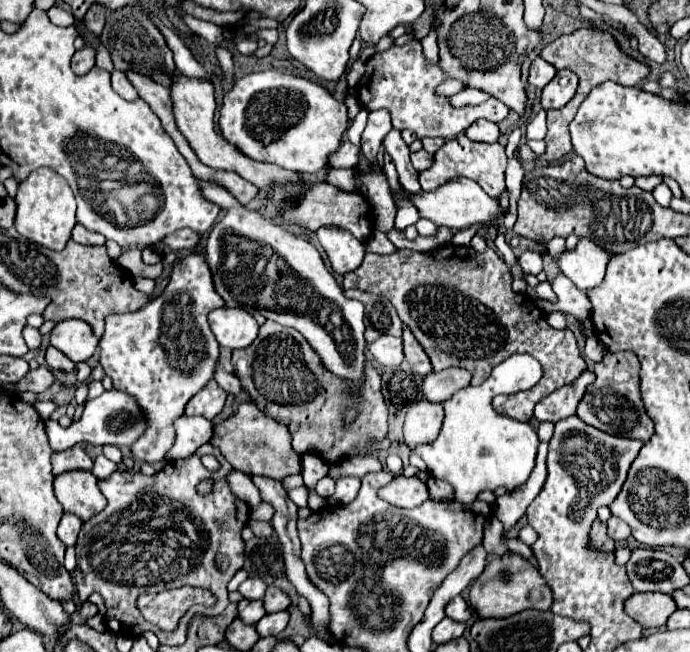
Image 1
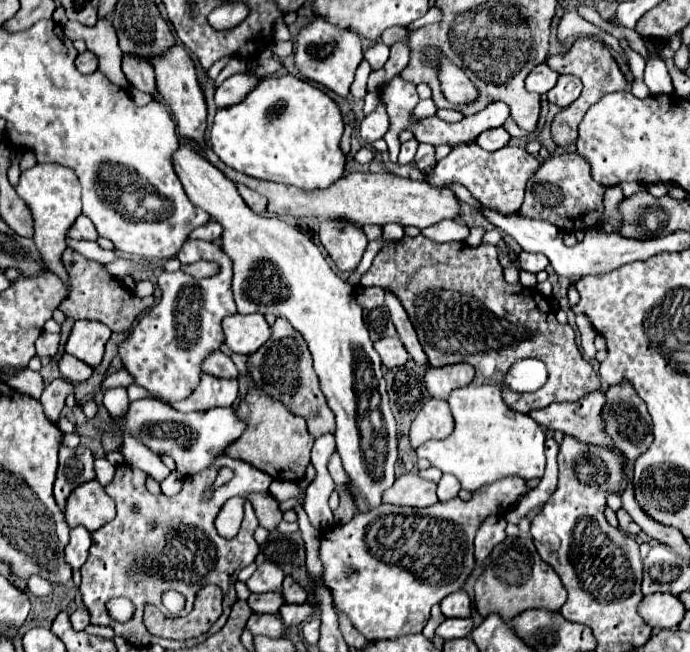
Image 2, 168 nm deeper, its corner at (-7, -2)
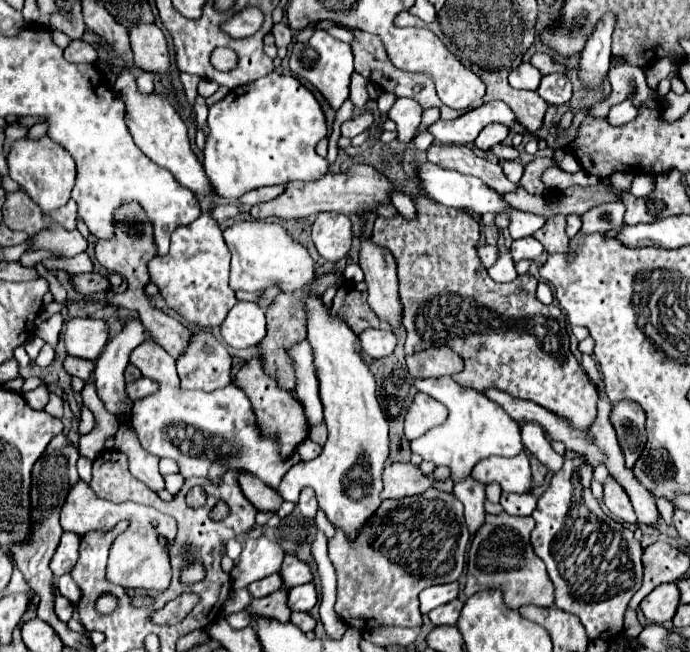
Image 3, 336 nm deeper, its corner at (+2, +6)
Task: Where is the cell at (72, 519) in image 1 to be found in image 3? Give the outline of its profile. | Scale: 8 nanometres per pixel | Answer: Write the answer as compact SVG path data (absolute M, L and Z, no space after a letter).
M62 533L62 539L60 539L60 545L52 557L52 563L50 563L50 569L56 577L68 573L76 559L78 559L78 549L80 549L80 537L76 533Z

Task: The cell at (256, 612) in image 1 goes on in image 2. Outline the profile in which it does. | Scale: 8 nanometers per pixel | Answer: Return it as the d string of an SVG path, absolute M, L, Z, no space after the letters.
M279 591L273 593L251 593L249 595L249 607L255 613L277 613L279 607L285 603L283 595Z

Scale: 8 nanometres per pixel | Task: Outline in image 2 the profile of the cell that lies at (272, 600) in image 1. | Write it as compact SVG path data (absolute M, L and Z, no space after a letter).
M289 575L283 581L281 593L283 593L283 597L285 597L287 603L301 603L301 601L307 599L307 591L297 581L293 581L293 577L289 577Z

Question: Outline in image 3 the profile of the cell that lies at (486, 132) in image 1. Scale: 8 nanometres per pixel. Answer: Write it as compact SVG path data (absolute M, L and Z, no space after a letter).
M486 125L480 135L476 137L474 145L482 151L488 151L492 145L502 143L508 137L508 127L506 125Z

